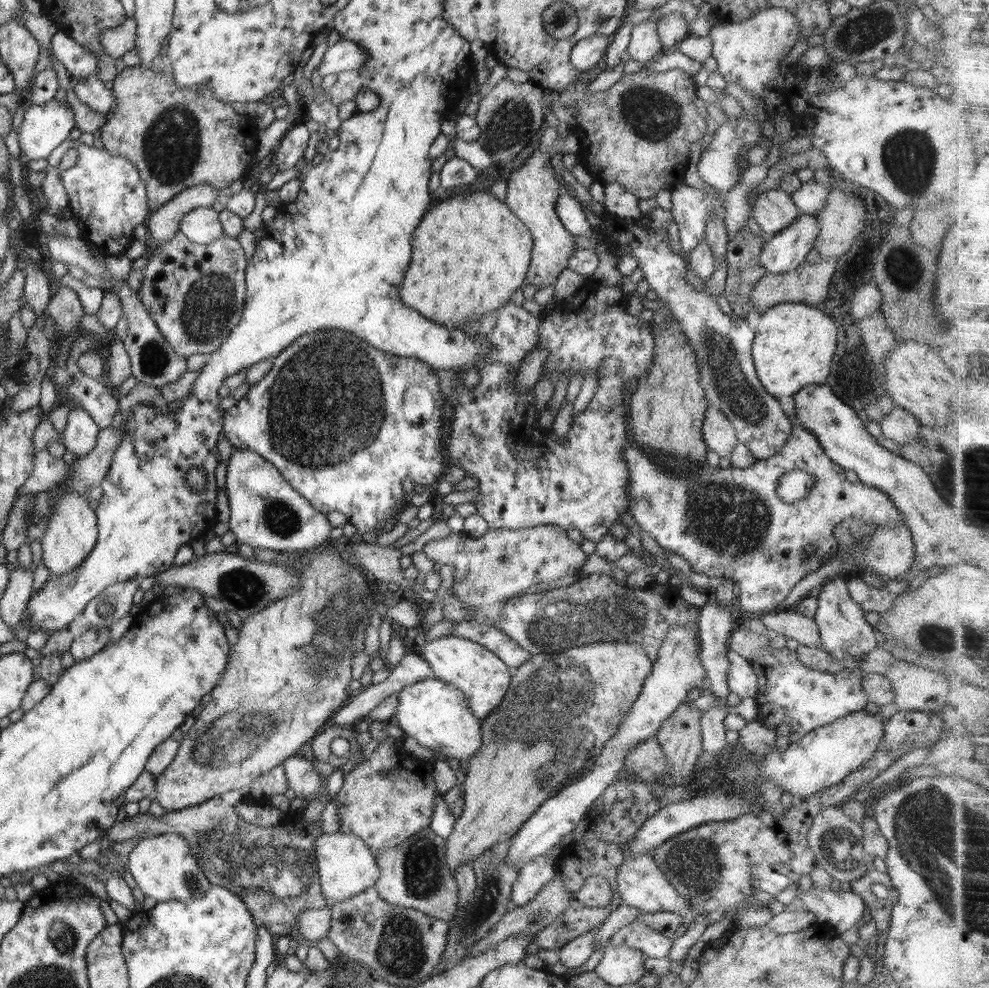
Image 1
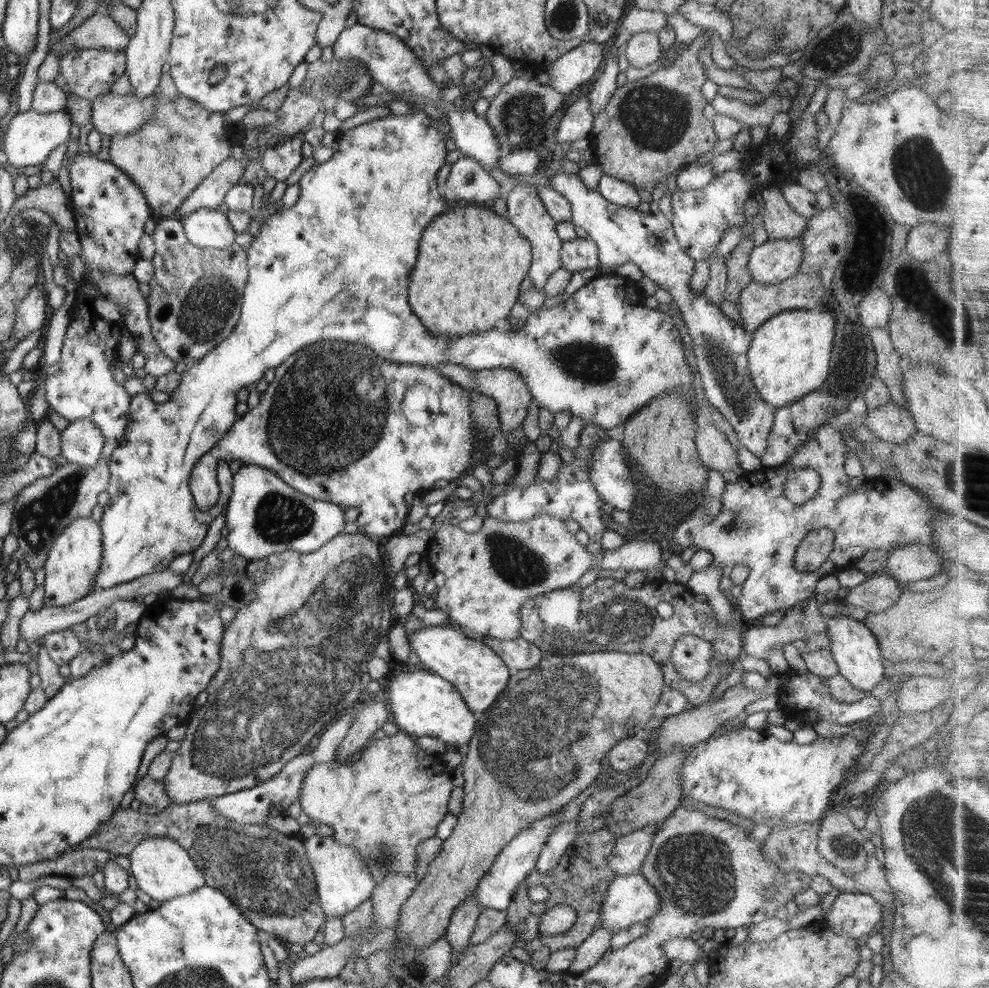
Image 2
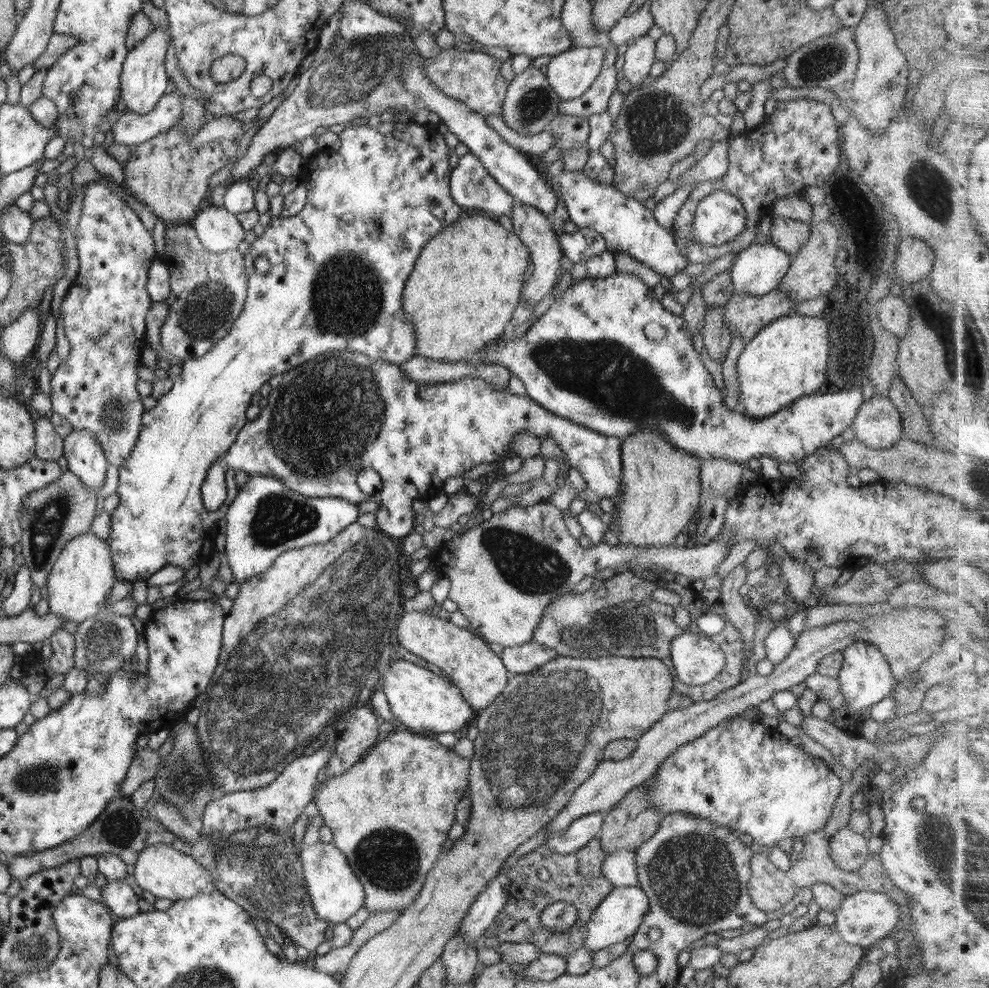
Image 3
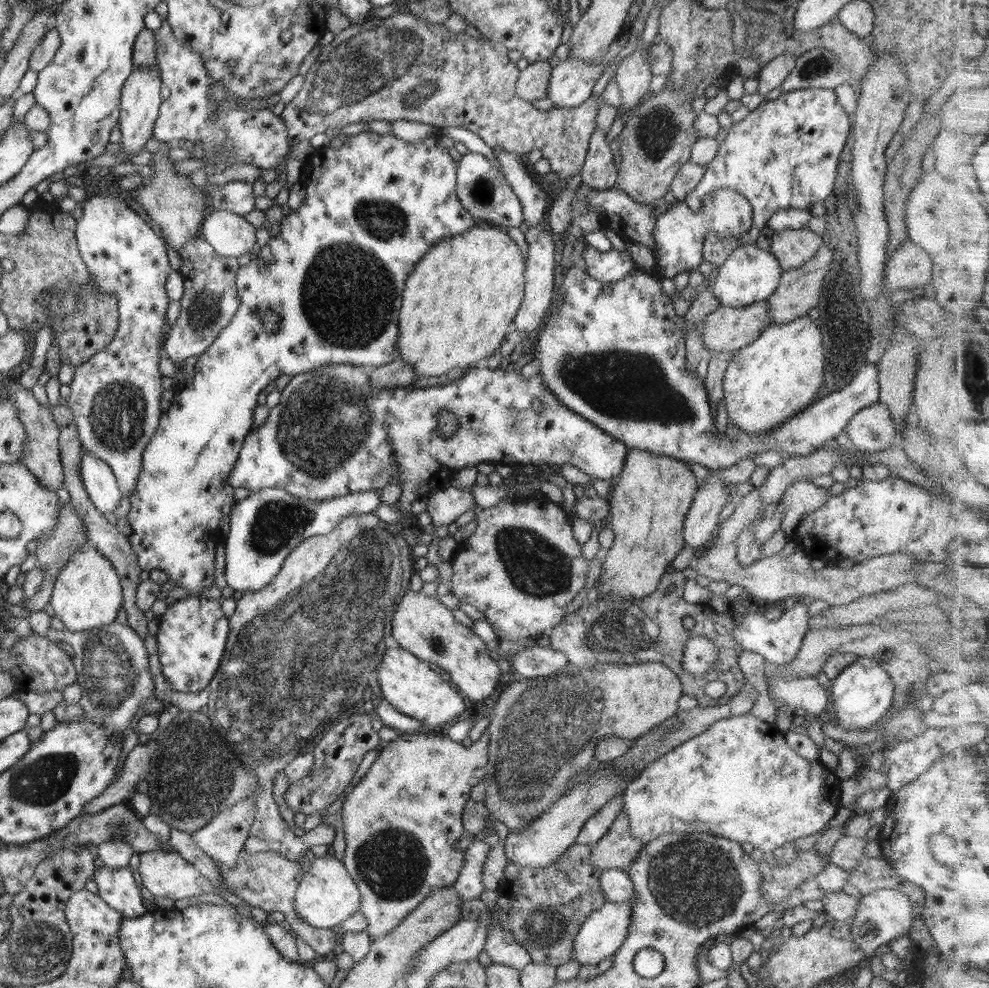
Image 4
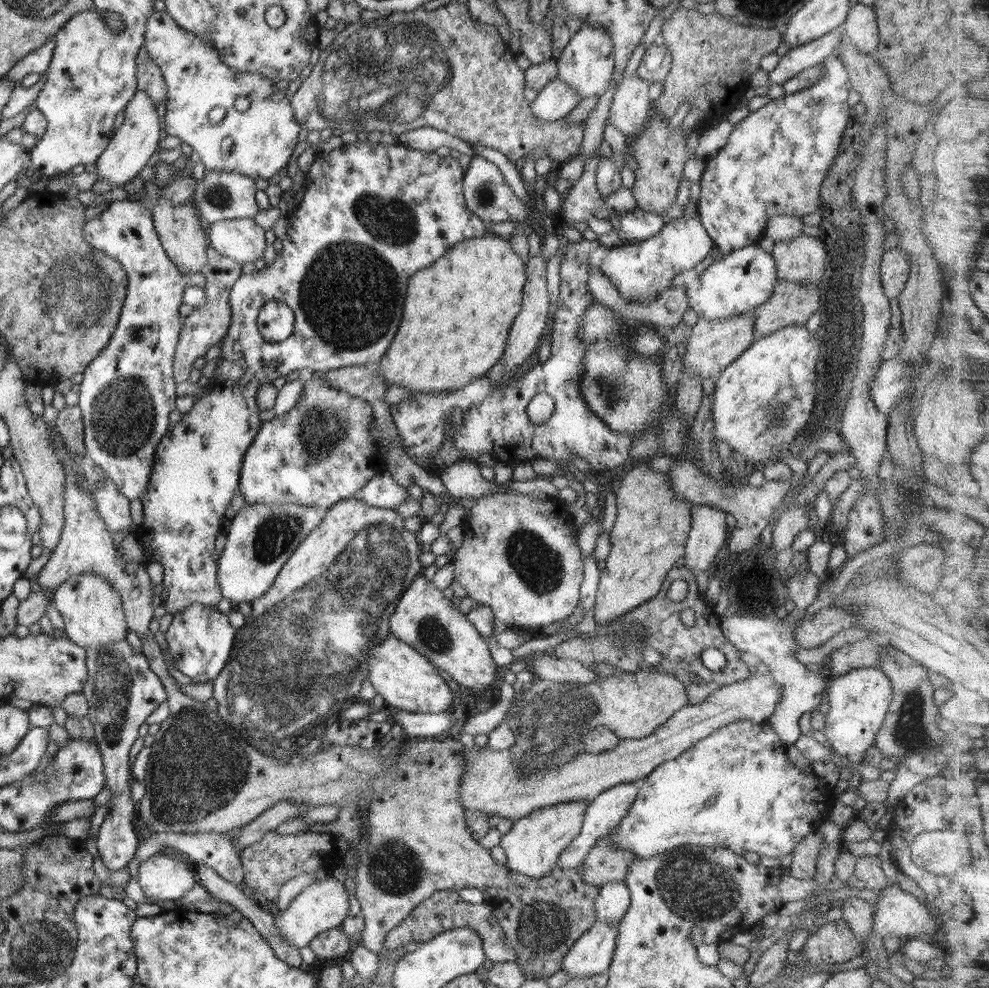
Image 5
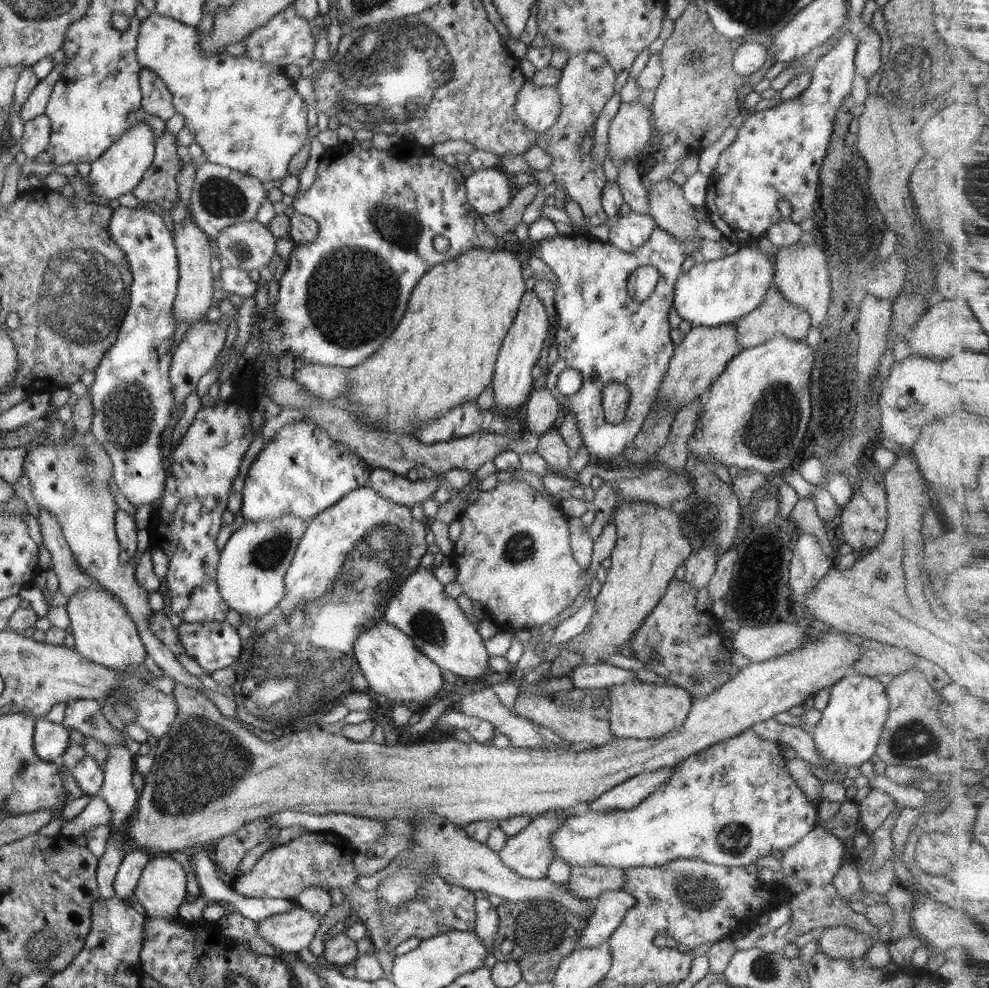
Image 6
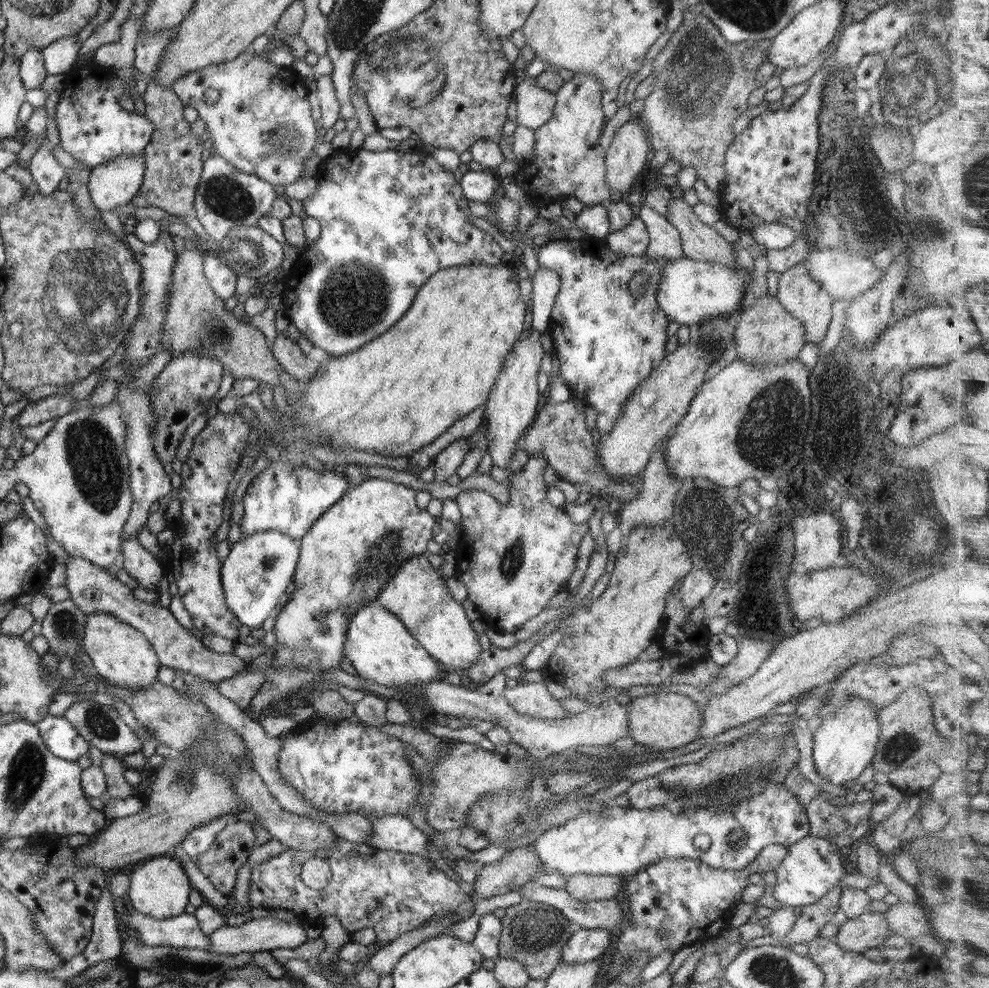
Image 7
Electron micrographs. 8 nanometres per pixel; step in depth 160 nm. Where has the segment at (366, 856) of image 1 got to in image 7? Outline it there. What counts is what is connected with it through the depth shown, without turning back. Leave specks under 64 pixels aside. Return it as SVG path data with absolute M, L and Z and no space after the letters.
M261 917L252 919L240 926L230 926L226 923L212 934L208 934L209 948L216 954L233 955L243 953L253 954L264 950L274 950L275 948L298 948L307 942L306 931L299 920L286 921L277 917Z

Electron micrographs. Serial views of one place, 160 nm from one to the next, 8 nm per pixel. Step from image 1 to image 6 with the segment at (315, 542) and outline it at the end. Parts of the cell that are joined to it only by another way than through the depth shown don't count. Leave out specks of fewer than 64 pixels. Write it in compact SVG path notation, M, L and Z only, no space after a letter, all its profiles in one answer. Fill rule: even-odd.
M373 467L368 485L382 498L387 498L392 503L411 508L418 503L422 503L423 500L432 497L434 492L438 490L440 486L436 482L437 475L444 477L443 473L436 472L434 479L413 482L407 477L397 475L392 471ZM282 516L280 520L274 522L244 522L238 530L236 530L230 540L226 542L226 546L220 553L216 583L222 598L228 603L230 609L239 612L244 619L252 616L258 618L268 614L286 594L284 578L290 563L295 556L298 544L305 532L306 523L302 522L296 516Z

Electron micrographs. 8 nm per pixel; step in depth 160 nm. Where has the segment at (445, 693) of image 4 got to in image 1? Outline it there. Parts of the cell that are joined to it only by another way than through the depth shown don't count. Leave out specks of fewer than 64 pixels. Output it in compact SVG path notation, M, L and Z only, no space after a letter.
M427 678L405 686L398 696L399 703L392 722L424 748L430 748L441 758L457 758L460 764L468 762L479 751L482 738L480 719L474 716L459 688L443 680Z

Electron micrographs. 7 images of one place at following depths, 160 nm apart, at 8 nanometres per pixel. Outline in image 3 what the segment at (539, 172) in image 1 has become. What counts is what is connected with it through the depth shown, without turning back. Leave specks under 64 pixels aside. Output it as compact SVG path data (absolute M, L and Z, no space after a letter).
M517 203L513 206L511 218L513 233L528 247L529 256L532 259L532 264L534 264L534 271L528 278L528 283L524 284L522 295L524 295L525 301L530 305L530 308L536 308L536 305L544 296L552 292L559 280L563 250L557 234L548 222L548 216L537 211L536 208Z

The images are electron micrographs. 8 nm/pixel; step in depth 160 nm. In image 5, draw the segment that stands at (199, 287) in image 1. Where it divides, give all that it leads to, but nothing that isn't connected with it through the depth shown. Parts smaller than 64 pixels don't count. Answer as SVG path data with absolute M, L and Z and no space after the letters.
M211 246L207 248L207 263L200 269L200 274L206 278L206 285L203 288L206 304L194 307L192 314L182 320L180 338L173 360L173 377L177 383L188 380L194 361L204 356L209 348L221 342L223 336L226 336L232 322L231 288L242 274L242 265L227 256L222 256Z

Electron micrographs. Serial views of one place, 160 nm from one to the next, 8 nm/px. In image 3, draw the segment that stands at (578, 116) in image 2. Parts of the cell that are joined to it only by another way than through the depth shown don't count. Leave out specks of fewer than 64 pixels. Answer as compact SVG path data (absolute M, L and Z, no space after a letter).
M492 114L485 120L498 134L514 148L526 152L530 156L542 156L547 150L553 147L555 136L544 130L539 134L526 136L512 130L498 114Z

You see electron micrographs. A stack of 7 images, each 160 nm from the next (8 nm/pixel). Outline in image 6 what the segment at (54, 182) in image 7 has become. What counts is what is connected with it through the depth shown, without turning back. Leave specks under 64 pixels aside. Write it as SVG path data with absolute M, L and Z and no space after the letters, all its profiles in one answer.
M45 114L24 123L20 145L21 151L26 154L28 162L35 160L35 156L45 151L50 135L51 122Z

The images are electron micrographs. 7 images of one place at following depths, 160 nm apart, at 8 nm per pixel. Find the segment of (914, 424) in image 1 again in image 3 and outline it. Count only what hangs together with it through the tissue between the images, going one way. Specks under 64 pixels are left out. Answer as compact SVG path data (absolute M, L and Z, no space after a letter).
M882 394L864 401L853 418L856 438L875 449L891 447L904 438L899 410Z

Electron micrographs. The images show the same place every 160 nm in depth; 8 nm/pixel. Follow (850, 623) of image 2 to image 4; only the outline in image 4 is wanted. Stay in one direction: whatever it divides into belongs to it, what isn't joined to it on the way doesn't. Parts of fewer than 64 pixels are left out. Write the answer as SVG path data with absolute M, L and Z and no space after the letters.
M858 657L832 681L829 696L837 714L838 726L844 730L864 731L878 727L893 704L894 681L870 658Z

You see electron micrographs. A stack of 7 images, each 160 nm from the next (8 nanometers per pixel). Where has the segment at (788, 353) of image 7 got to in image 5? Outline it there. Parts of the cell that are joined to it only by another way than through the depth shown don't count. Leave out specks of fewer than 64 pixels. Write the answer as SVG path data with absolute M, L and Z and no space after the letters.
M779 279L772 296L752 312L756 337L771 335L790 325L805 326L820 306L818 292L812 285Z

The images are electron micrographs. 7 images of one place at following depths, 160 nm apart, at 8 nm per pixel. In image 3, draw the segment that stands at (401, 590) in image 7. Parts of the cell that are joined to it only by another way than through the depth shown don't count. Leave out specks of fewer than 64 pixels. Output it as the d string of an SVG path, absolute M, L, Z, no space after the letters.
M430 609L405 612L397 621L394 630L398 644L411 654L440 668L445 678L460 689L464 700L474 711L490 707L508 682L509 672L502 660L488 648L483 638L473 631L430 613Z

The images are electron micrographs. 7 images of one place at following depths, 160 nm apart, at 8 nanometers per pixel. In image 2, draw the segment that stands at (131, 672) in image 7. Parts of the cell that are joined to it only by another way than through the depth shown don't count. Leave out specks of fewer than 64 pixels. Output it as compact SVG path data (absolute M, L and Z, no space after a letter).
M91 517L72 520L72 524L60 533L45 560L46 580L43 584L45 597L42 607L62 606L76 602L94 591L94 578L100 572L104 548L101 528Z

